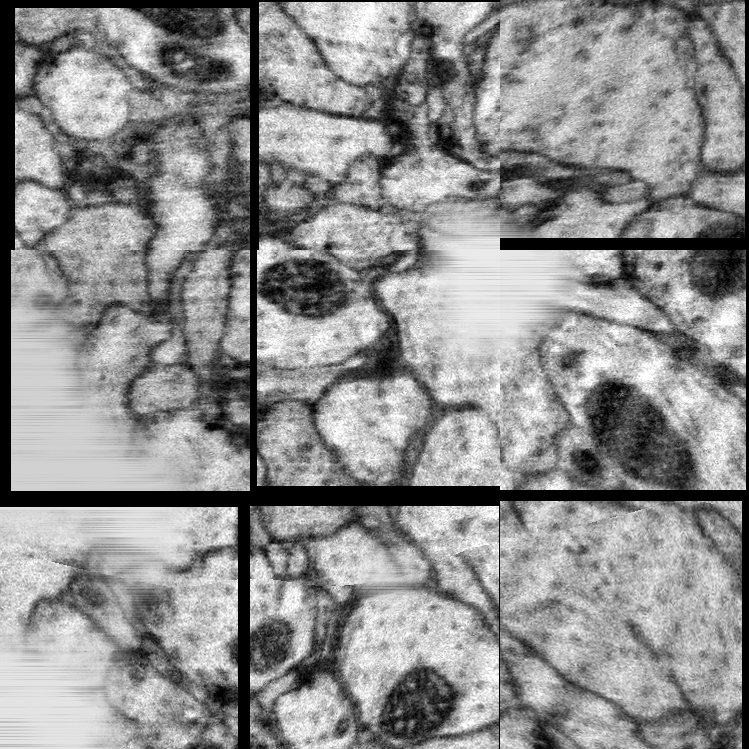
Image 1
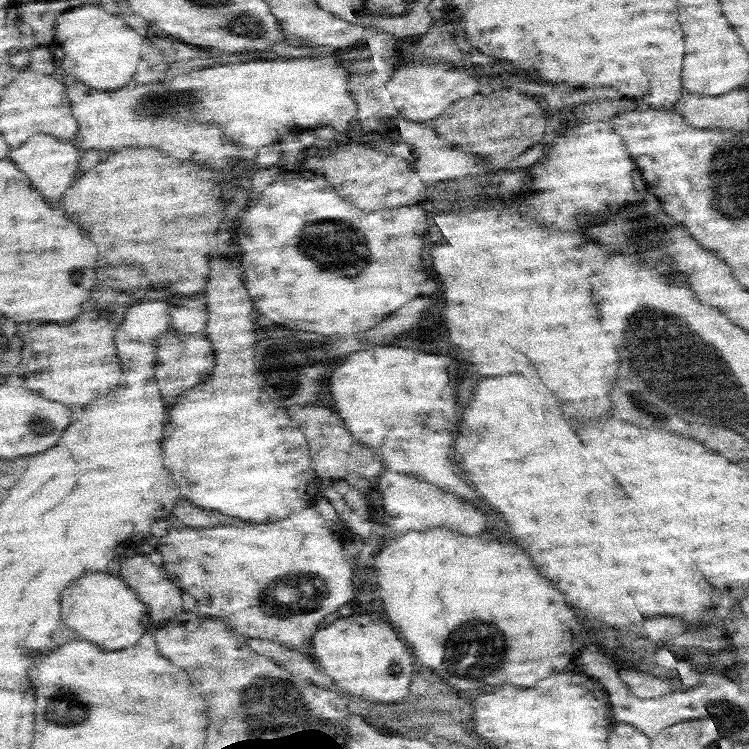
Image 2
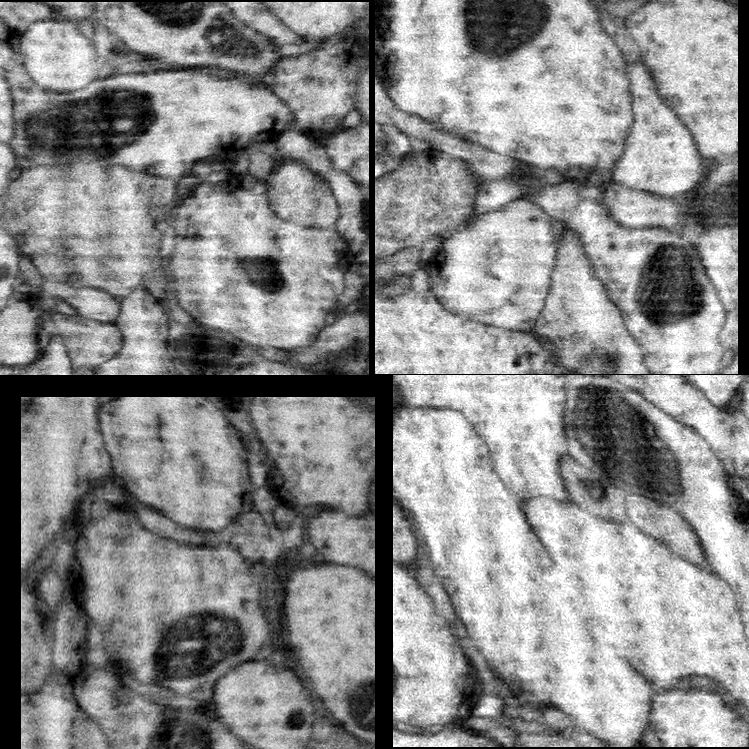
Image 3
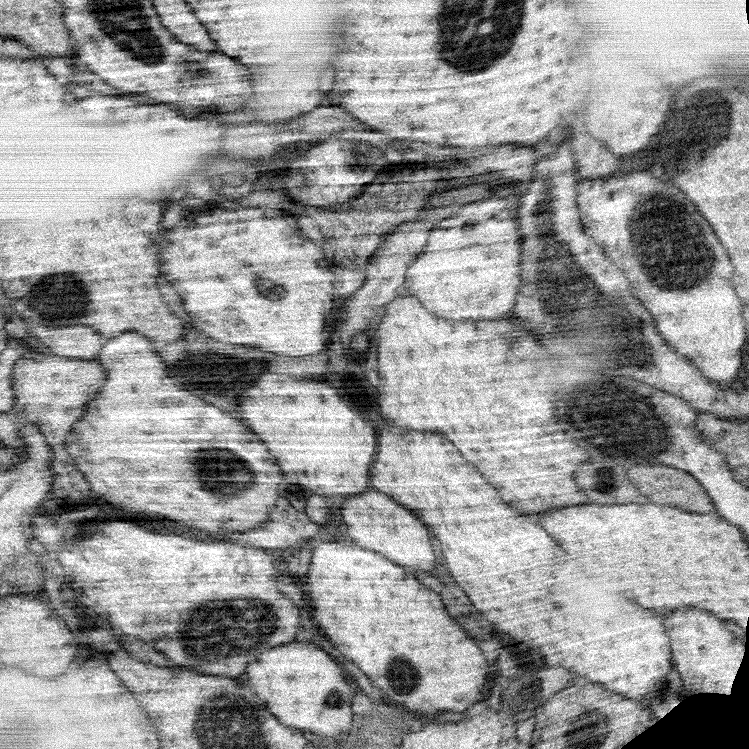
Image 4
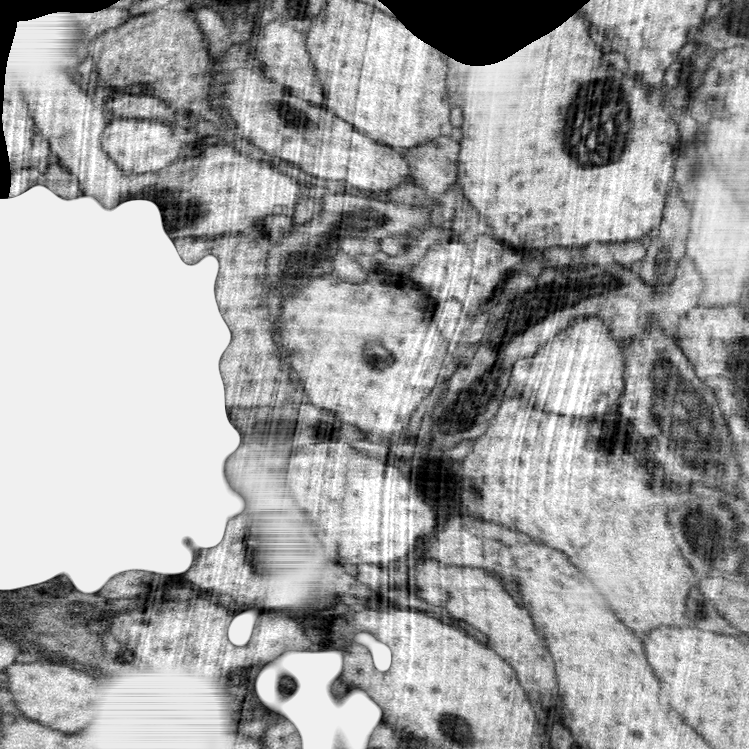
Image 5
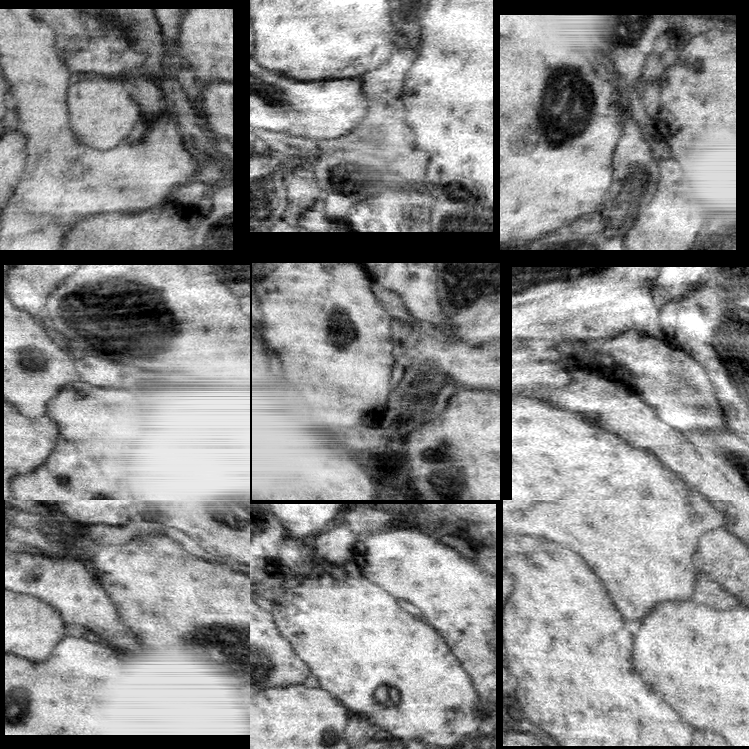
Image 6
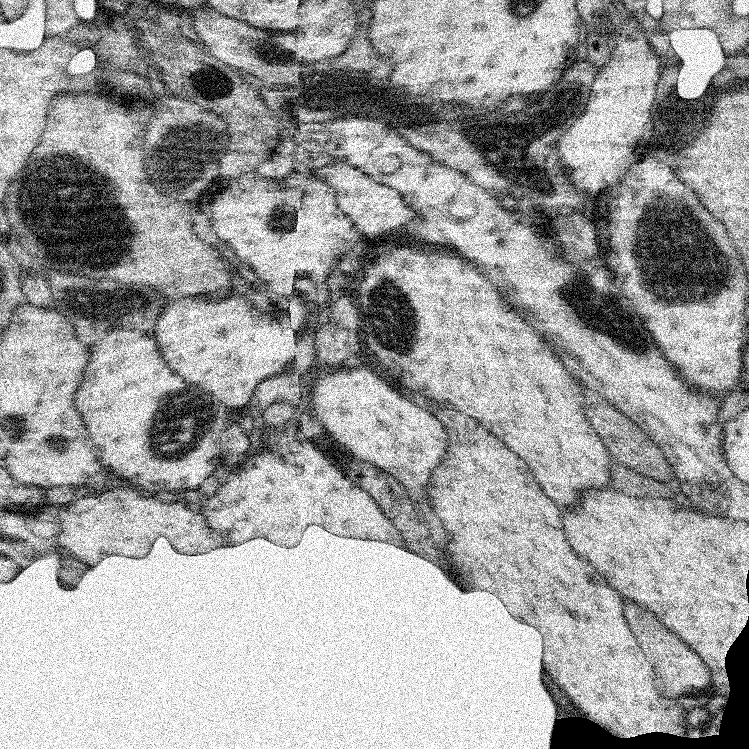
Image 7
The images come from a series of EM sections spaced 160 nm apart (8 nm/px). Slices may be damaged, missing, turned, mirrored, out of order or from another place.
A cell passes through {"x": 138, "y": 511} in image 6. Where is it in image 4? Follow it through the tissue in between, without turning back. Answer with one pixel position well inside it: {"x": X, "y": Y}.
{"x": 52, "y": 388}

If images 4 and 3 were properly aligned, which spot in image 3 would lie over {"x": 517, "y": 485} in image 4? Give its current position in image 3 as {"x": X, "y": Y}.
{"x": 529, "y": 485}

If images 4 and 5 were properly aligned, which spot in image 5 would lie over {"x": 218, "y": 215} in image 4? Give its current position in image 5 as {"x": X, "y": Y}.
{"x": 339, "y": 271}

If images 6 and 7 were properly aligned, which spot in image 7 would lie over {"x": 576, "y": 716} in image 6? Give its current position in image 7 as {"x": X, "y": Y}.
{"x": 511, "y": 580}

